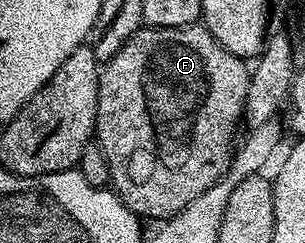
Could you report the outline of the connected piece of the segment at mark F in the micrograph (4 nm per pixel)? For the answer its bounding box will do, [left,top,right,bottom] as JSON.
[94,24,250,220]

